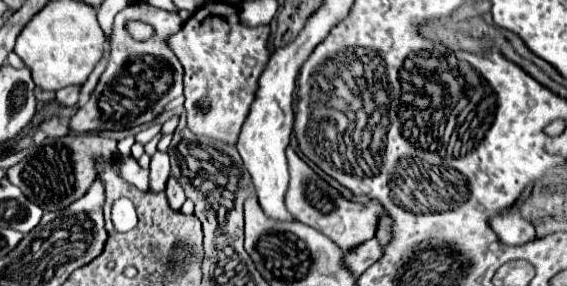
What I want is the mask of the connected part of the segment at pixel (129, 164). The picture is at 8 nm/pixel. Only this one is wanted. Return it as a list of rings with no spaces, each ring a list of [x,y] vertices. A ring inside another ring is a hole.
[[[131,156],[117,160],[117,172],[121,174],[121,178],[123,178],[125,182],[135,184],[139,190],[149,190],[147,170],[143,170]]]

